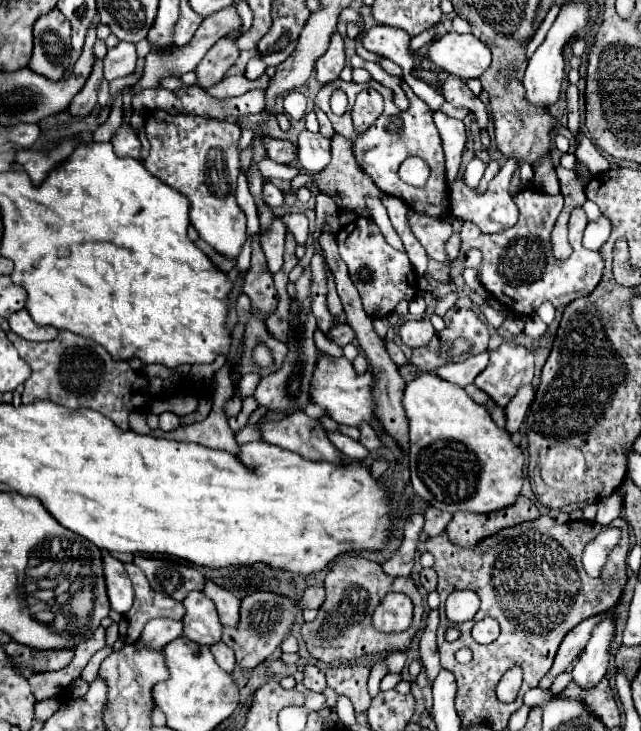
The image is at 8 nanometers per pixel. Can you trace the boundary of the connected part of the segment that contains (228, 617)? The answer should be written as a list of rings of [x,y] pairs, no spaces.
[[[206,579],[204,583],[204,595],[208,595],[216,609],[218,609],[218,617],[220,617],[220,623],[222,625],[230,625],[234,627],[238,623],[238,609],[240,609],[240,599],[236,599],[230,591],[218,587],[214,581]]]

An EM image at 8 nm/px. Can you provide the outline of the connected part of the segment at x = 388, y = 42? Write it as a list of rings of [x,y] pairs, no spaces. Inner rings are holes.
[[[377,24],[364,33],[362,45],[368,51],[398,63],[404,69],[404,75],[408,75],[414,67],[414,55],[408,51],[408,39],[408,33],[402,29]]]

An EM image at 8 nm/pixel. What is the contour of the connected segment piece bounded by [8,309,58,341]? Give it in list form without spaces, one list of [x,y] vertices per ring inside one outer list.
[[[26,309],[14,311],[14,315],[10,315],[8,323],[16,335],[20,335],[28,341],[48,341],[48,339],[54,339],[58,333],[56,327],[38,327],[34,323],[34,319],[30,319]]]

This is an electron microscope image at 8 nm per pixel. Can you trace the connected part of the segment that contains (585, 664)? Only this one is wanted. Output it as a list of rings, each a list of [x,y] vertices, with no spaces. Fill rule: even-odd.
[[[614,617],[602,621],[594,627],[592,637],[582,651],[580,659],[572,667],[574,683],[582,689],[592,689],[600,683],[606,673],[608,659],[610,659],[610,639],[614,635]]]

